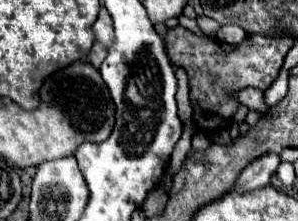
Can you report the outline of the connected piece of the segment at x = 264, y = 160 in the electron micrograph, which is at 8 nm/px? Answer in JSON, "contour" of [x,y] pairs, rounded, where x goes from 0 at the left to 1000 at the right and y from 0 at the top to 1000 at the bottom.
{"contour":[[[889,692],[862,710],[856,738],[836,738],[836,756],[822,756],[822,774],[802,792],[789,828],[795,864],[849,864],[903,837],[936,738],[943,738],[943,710],[930,692]]]}

